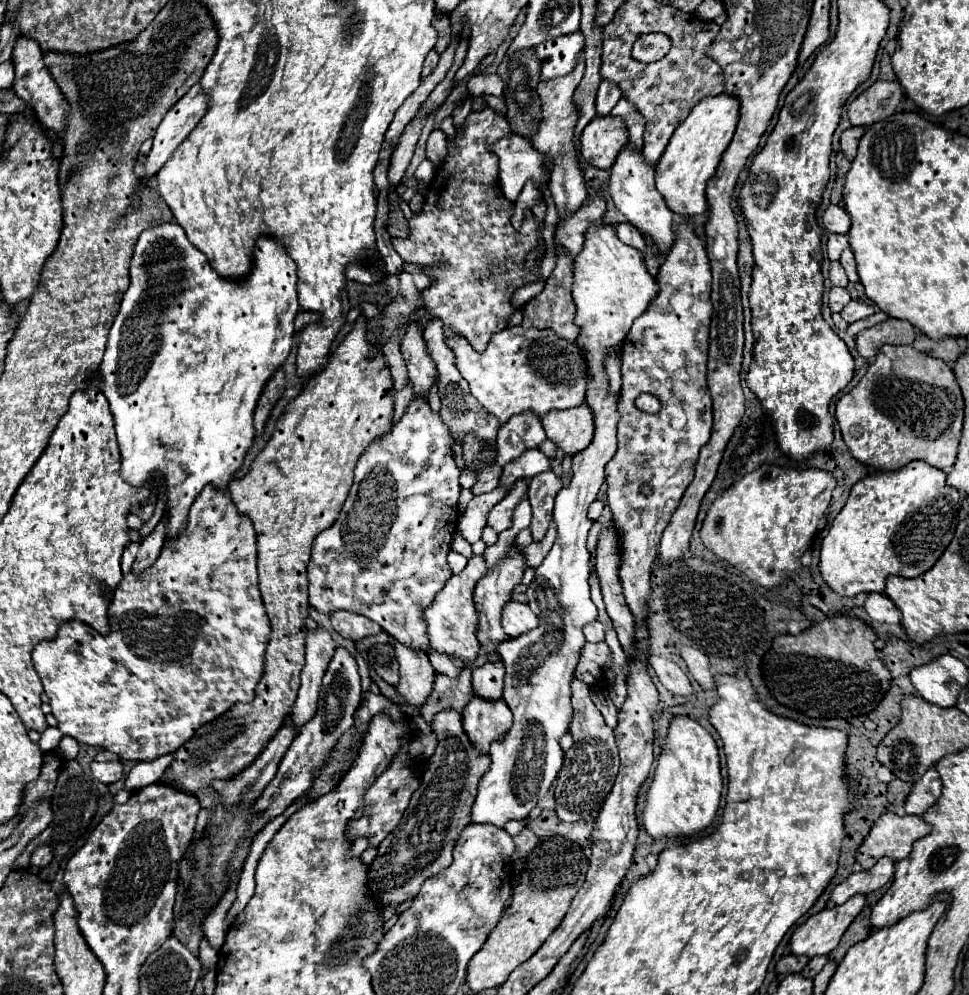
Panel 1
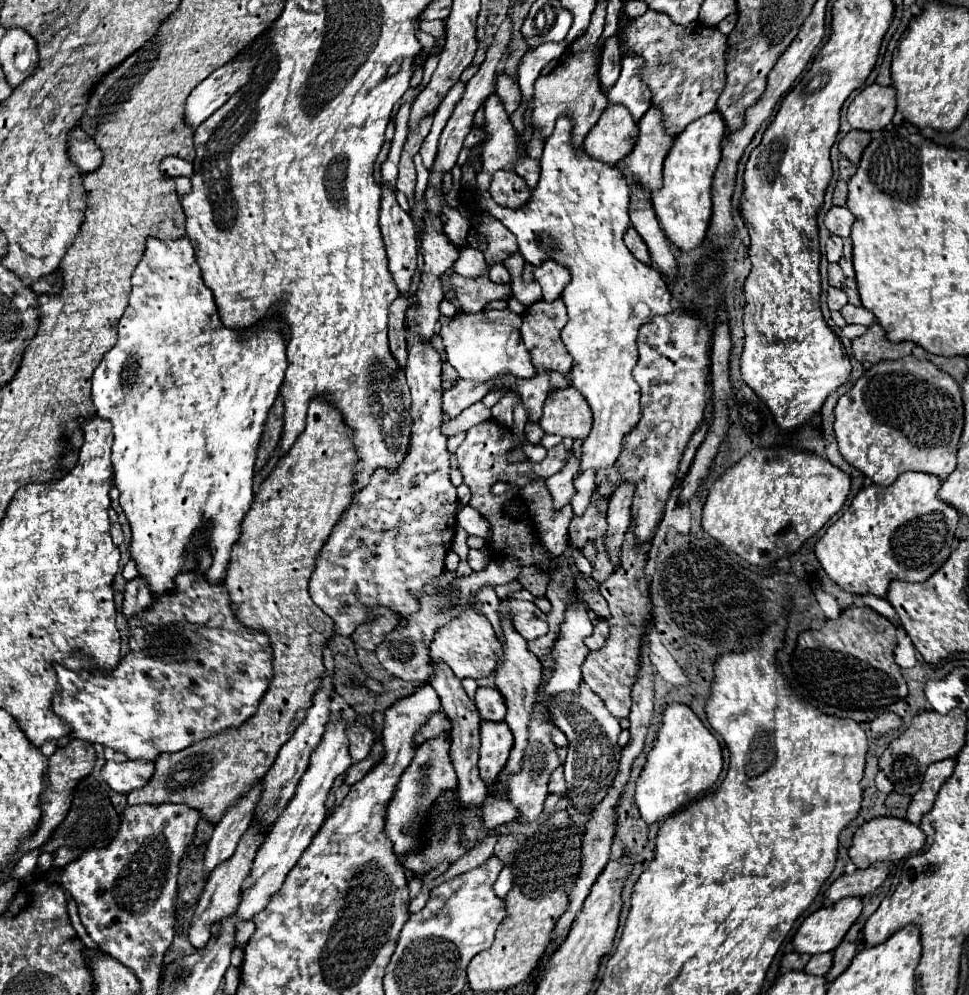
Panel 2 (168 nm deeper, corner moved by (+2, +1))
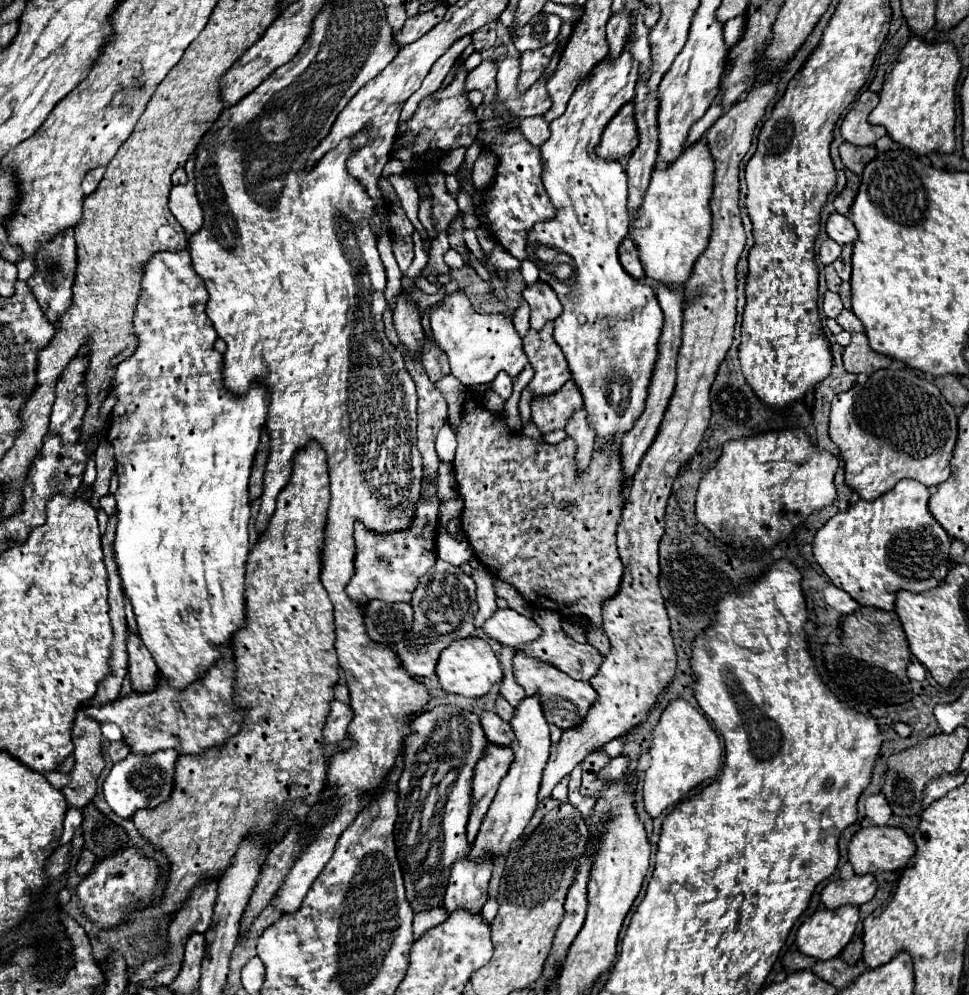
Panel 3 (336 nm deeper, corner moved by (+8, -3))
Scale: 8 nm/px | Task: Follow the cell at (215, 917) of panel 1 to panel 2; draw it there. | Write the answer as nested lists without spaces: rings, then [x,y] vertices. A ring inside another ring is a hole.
[[[248,827],[248,831],[242,835],[240,843],[238,843],[238,849],[234,853],[234,857],[226,863],[222,863],[220,867],[214,869],[214,873],[210,875],[210,879],[206,881],[206,887],[202,891],[202,897],[198,901],[198,907],[196,907],[196,913],[192,917],[192,923],[190,923],[190,931],[188,931],[188,939],[190,943],[196,947],[196,949],[204,949],[208,939],[210,939],[210,927],[212,923],[216,921],[222,921],[222,917],[230,917],[234,907],[238,907],[238,895],[240,895],[240,887],[250,871],[250,863],[254,861],[254,855],[258,851],[258,847],[262,845],[264,841],[264,835],[258,835],[256,833],[256,827]]]

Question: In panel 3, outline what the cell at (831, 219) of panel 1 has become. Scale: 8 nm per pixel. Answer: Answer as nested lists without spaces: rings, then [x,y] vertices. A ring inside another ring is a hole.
[[[832,213],[826,221],[826,233],[832,241],[840,243],[840,245],[846,245],[846,243],[854,243],[856,237],[858,237],[858,231],[854,227],[854,223],[840,215],[840,213]]]

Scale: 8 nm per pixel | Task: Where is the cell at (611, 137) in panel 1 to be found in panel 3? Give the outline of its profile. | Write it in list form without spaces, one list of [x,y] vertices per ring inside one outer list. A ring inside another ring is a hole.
[[[626,103],[604,127],[602,139],[596,145],[596,155],[602,159],[622,159],[630,155],[638,145],[638,129],[634,123],[634,107]]]

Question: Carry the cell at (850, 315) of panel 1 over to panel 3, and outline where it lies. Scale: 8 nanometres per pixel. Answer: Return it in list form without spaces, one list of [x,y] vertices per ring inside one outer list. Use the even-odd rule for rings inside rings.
[[[842,309],[842,313],[836,317],[836,321],[844,331],[850,331],[850,333],[862,333],[864,331],[862,321],[848,309]]]

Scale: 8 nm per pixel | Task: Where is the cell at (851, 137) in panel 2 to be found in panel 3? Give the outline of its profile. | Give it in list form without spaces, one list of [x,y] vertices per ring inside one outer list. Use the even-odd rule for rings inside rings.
[[[844,141],[844,143],[840,145],[840,157],[842,157],[844,167],[850,169],[850,171],[856,173],[856,175],[862,173],[864,165],[866,165],[870,159],[874,159],[874,155],[876,155],[876,147],[874,147],[874,145],[872,145],[872,147],[856,147],[856,145],[848,143],[848,141]]]

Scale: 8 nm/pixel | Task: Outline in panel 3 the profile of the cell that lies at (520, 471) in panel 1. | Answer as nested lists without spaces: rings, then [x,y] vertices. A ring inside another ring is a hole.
[[[500,371],[492,381],[492,391],[496,391],[502,397],[502,401],[508,401],[512,395],[512,377],[506,371]]]

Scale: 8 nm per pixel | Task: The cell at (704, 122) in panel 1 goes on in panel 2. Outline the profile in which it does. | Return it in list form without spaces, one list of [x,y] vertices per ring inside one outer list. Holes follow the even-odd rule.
[[[712,111],[710,115],[692,121],[674,141],[664,161],[664,183],[652,193],[652,207],[662,225],[664,235],[682,251],[696,249],[706,237],[712,217],[712,179],[720,163],[720,143],[726,131],[724,119]]]

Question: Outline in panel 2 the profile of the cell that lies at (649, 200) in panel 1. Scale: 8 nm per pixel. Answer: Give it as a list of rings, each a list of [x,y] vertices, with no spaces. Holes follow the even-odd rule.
[[[650,107],[640,119],[638,127],[638,143],[624,159],[624,163],[634,179],[640,181],[648,193],[652,193],[656,187],[662,187],[662,165],[676,135],[664,129],[662,111],[658,107]]]

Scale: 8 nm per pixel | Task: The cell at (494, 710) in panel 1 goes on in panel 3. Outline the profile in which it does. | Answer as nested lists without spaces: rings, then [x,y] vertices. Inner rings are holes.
[[[490,743],[480,759],[480,763],[476,763],[476,771],[474,771],[474,779],[472,779],[472,813],[468,819],[468,843],[474,841],[480,823],[496,795],[498,783],[502,781],[502,777],[506,775],[508,767],[512,763],[512,749],[510,747],[496,747],[494,743]]]

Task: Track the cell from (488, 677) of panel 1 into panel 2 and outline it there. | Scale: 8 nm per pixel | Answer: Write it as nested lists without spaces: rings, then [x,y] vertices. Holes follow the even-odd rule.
[[[480,687],[476,691],[476,707],[482,715],[484,721],[504,721],[506,715],[506,705],[504,699],[500,695],[498,689],[488,689],[488,687]]]

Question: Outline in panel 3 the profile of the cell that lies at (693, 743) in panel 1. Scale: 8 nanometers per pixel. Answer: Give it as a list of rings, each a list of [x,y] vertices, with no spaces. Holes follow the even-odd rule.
[[[674,699],[666,705],[656,729],[652,731],[650,757],[652,759],[644,773],[642,793],[646,813],[656,819],[666,809],[678,805],[692,789],[700,787],[704,781],[712,781],[718,775],[722,747],[718,733],[708,719],[684,699]]]

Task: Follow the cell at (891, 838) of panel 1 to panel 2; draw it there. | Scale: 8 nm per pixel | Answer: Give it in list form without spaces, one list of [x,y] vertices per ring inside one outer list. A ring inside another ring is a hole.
[[[876,817],[876,819],[864,823],[854,833],[852,847],[848,853],[858,869],[868,869],[876,861],[894,863],[894,861],[900,861],[900,859],[912,855],[912,853],[918,853],[924,847],[924,841],[926,841],[926,835],[914,823],[910,823],[906,819],[896,819],[896,817]]]

